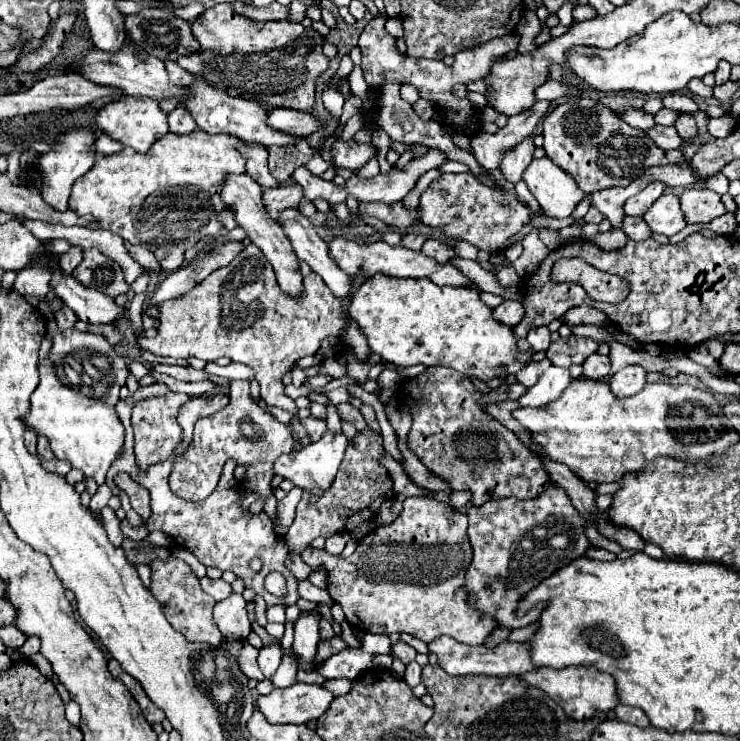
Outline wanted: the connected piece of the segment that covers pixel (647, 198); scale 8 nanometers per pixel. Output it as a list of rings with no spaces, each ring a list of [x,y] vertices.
[[[660,181],[650,183],[644,191],[640,191],[638,195],[630,197],[624,203],[624,213],[626,215],[644,215],[650,209],[650,205],[664,193],[664,189],[666,189],[666,185],[660,183]]]

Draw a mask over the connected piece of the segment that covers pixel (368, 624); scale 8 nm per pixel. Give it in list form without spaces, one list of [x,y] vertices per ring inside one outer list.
[[[418,495],[408,497],[404,501],[402,513],[390,525],[382,525],[370,531],[364,539],[360,539],[356,551],[348,559],[312,547],[308,547],[300,557],[304,561],[324,561],[324,567],[328,571],[328,593],[336,603],[342,605],[346,621],[358,631],[380,635],[410,633],[412,637],[416,637],[416,631],[420,631],[422,635],[416,639],[424,643],[448,635],[464,645],[482,645],[488,633],[496,627],[496,621],[494,617],[488,617],[466,603],[468,593],[464,589],[462,569],[466,573],[472,559],[466,527],[468,517],[464,513],[452,509],[448,503],[440,503],[432,497]]]

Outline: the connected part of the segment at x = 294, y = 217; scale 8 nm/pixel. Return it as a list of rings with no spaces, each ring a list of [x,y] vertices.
[[[286,209],[278,213],[278,225],[286,233],[286,237],[292,241],[294,253],[298,259],[306,261],[314,273],[318,273],[324,283],[330,287],[330,291],[344,299],[350,293],[350,275],[346,275],[330,257],[328,257],[328,245],[322,241],[310,223],[308,217],[304,217],[298,209]]]

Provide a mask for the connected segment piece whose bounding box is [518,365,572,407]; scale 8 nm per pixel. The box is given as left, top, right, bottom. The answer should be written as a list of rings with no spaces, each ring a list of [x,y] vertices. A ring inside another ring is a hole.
[[[552,365],[548,371],[542,373],[538,383],[534,387],[530,387],[518,399],[518,403],[522,407],[546,407],[546,405],[554,403],[570,383],[572,383],[572,377],[570,377],[568,369]]]

